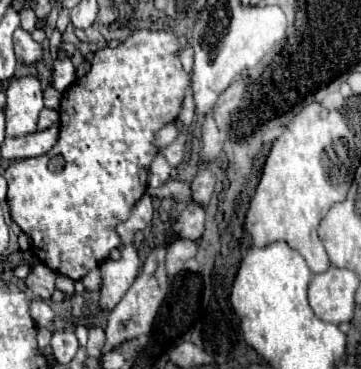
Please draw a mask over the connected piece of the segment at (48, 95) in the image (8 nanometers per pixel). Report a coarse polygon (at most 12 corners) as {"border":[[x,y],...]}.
{"border":[[45,87],[45,105],[51,109],[59,107],[61,93],[51,87]]}

